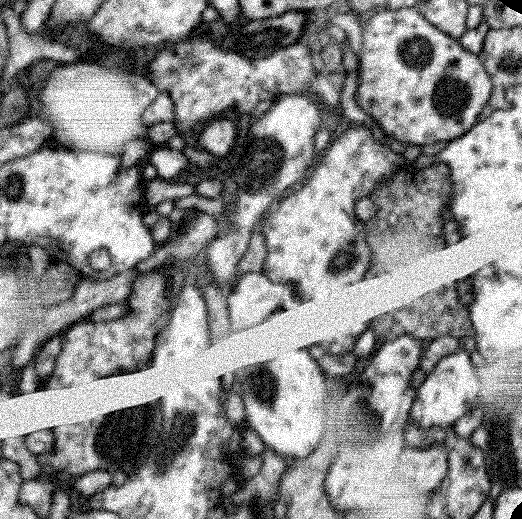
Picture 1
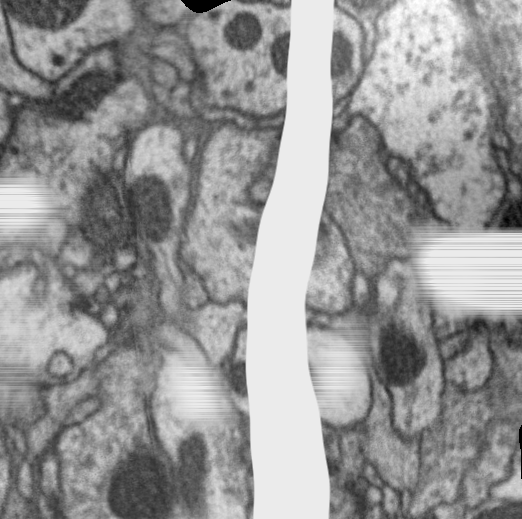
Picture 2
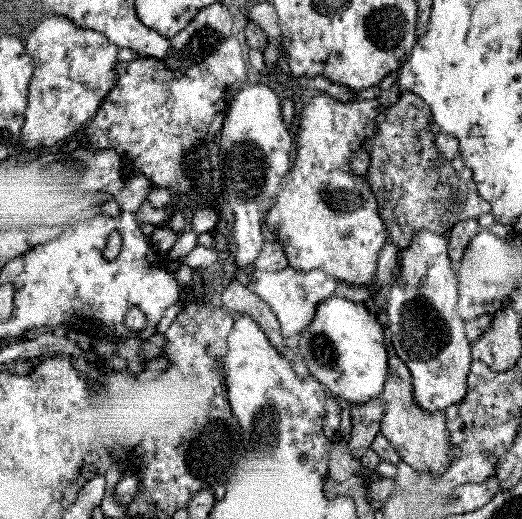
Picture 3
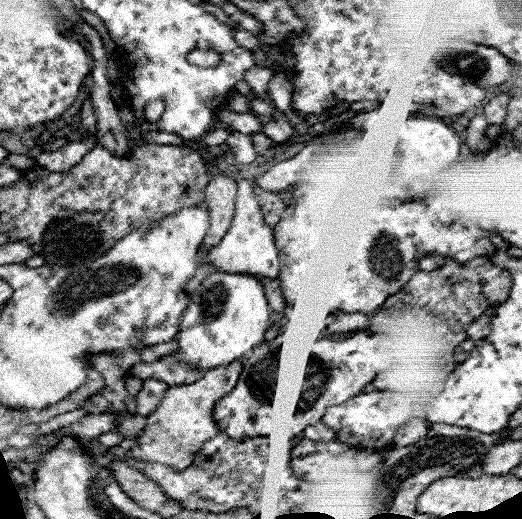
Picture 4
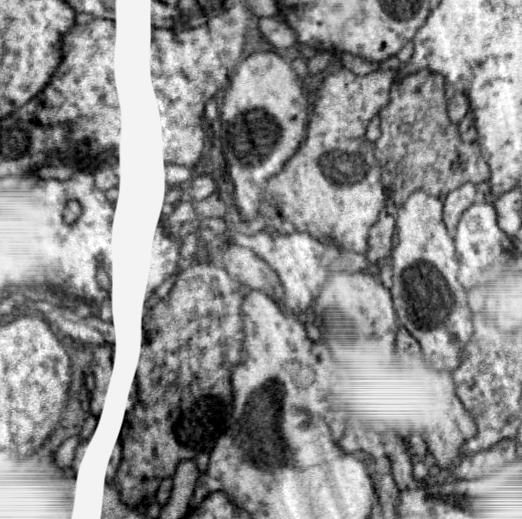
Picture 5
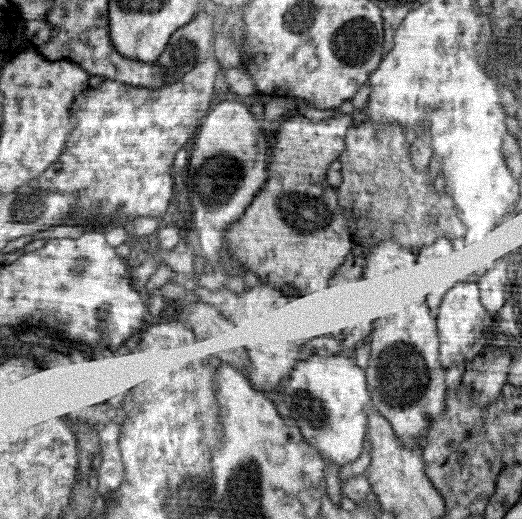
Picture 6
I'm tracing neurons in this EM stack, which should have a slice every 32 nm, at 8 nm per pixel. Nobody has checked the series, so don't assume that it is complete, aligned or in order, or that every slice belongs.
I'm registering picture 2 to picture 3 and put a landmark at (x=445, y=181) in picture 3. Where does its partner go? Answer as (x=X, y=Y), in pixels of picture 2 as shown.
(x=402, y=203)

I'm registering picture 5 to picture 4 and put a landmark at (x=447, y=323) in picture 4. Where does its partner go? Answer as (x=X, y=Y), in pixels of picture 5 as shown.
(x=433, y=138)

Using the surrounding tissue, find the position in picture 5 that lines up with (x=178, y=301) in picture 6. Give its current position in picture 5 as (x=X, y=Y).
(x=210, y=243)

